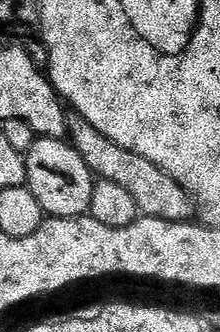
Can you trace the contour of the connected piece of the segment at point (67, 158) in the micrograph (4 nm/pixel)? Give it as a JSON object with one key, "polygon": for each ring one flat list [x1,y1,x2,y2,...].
{"polygon":[[35,138,26,157,26,186,40,201,43,212,56,219,80,219,92,205,96,176,88,169,84,157,66,139]]}

